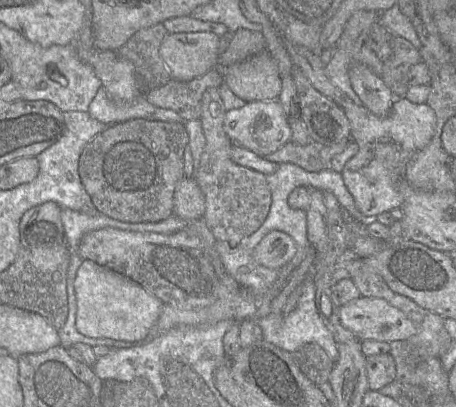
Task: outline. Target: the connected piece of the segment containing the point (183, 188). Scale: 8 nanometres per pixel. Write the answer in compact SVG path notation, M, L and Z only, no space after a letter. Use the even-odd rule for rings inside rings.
M183 177L174 192L173 214L186 221L196 221L204 217L205 196L193 177Z

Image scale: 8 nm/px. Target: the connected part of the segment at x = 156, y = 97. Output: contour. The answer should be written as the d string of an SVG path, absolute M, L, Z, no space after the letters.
M214 67L201 77L190 81L171 79L167 84L145 93L153 106L170 109L185 121L200 119L202 97L209 88L219 88L224 81L223 71Z

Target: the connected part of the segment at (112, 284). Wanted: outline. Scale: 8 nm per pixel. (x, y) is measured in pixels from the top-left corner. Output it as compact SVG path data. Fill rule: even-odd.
M83 260L73 282L77 330L91 338L138 341L145 338L161 313L163 303L140 284L91 260Z

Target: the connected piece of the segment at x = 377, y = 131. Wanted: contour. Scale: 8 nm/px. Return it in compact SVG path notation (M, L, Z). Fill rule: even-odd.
M346 97L341 103L351 125L351 140L357 142L359 151L344 166L344 183L354 198L356 207L365 219L376 219L377 215L387 211L398 211L402 205L402 196L397 190L397 181L404 177L406 164L419 150L431 141L436 128L436 114L427 104L415 104L406 97L395 98L391 111L386 117L372 114L365 106L357 105Z

